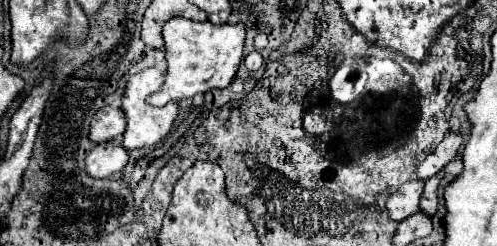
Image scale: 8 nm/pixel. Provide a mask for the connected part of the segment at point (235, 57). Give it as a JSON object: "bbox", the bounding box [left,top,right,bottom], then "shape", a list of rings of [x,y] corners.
{"bbox":[147,17,245,107],"shape":[[[173,17],[163,27],[165,39],[165,57],[167,57],[167,77],[165,85],[159,93],[151,95],[147,101],[155,107],[165,107],[173,99],[187,99],[195,97],[197,93],[203,95],[211,89],[227,87],[233,77],[237,75],[239,63],[243,59],[243,45],[245,45],[245,25],[243,23],[195,23],[185,17]]]}

